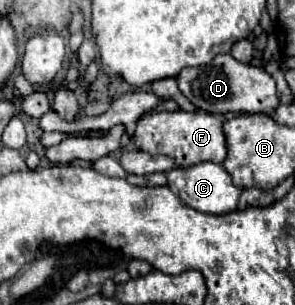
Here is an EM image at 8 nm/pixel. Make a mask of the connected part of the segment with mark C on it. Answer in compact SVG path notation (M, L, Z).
M204 161L198 165L190 165L190 167L174 167L172 171L166 173L166 177L168 177L168 187L180 197L180 201L186 207L192 207L192 209L202 211L202 213L212 213L212 215L236 211L240 189L236 189L232 185L228 171L218 163Z

